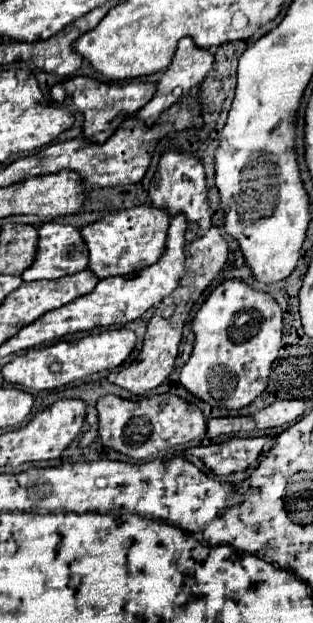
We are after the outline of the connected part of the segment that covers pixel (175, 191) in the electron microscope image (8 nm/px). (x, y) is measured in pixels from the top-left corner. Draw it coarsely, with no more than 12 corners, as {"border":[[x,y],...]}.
{"border":[[166,150],[148,204],[210,228],[202,162]]}

